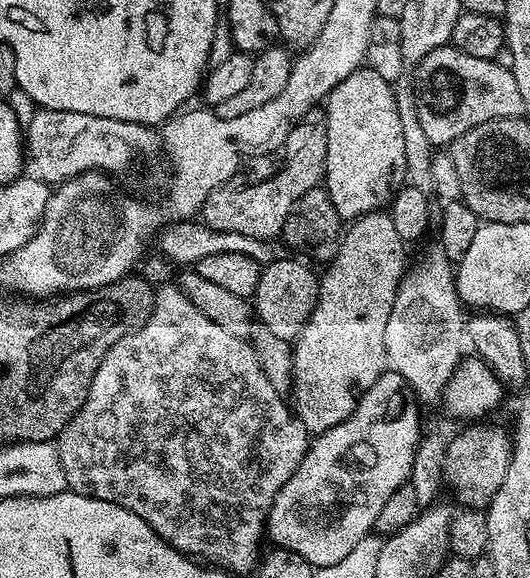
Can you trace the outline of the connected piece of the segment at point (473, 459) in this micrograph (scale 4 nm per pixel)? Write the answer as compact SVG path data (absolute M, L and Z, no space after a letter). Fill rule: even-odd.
M466 425L462 432L457 436L456 434L451 438L448 449L446 450L446 456L444 457L443 463L443 476L444 483L447 488L451 487L454 490L454 495L456 498L462 502L461 506L466 509L485 509L489 507L492 497L496 497L496 489L500 489L500 485L504 485L504 473L508 473L508 461L510 460L510 453L512 450L512 439L509 434L506 435L498 427L470 427L474 425Z

